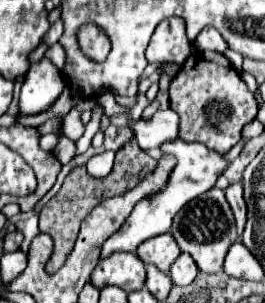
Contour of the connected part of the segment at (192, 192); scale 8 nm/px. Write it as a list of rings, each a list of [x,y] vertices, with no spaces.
[[[176,140],[176,142],[166,142],[162,146],[164,152],[168,154],[174,154],[176,156],[176,168],[174,168],[174,174],[170,176],[170,182],[166,184],[166,188],[156,194],[154,198],[148,198],[148,200],[140,200],[136,204],[136,208],[132,210],[132,214],[128,216],[128,220],[124,222],[124,226],[112,234],[112,238],[108,238],[100,250],[100,260],[108,258],[112,252],[120,250],[120,252],[136,252],[136,248],[152,238],[152,236],[158,236],[158,234],[166,234],[170,232],[170,226],[172,226],[172,218],[176,216],[176,212],[186,204],[190,202],[192,198],[204,194],[206,190],[210,190],[216,182],[216,178],[222,174],[222,170],[228,166],[228,162],[222,158],[222,154],[216,154],[212,150],[208,150],[206,146],[202,144],[188,144],[184,140]]]

